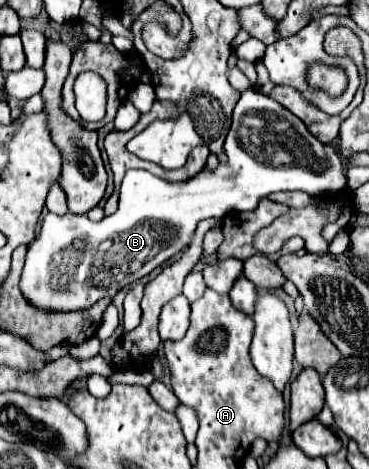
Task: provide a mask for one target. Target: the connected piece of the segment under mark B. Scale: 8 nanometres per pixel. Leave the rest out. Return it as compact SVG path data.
M248 88L240 94L234 108L232 126L226 136L226 164L214 170L204 168L194 178L186 182L166 182L156 178L146 170L128 170L122 186L134 186L134 208L122 204L112 216L100 222L88 220L88 216L66 212L64 216L46 212L38 238L28 246L26 264L20 280L20 290L30 304L44 310L84 310L90 308L104 296L114 296L120 288L144 278L154 268L162 266L174 254L188 248L190 238L204 218L224 218L230 212L252 212L262 198L280 190L302 190L306 194L318 196L328 192L338 192L346 186L344 160L338 146L328 146L316 140L304 122L300 122L292 112L282 108L278 102L270 100L266 94Z

